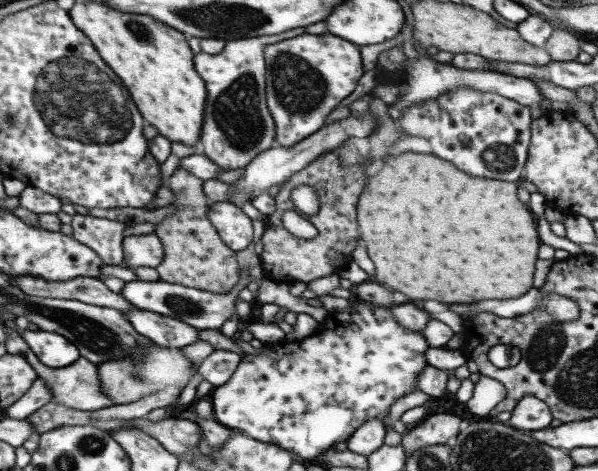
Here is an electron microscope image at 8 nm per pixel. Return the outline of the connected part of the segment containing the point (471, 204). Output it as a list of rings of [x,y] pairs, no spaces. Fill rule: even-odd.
[[[410,151],[402,152],[399,156],[389,155],[383,162],[383,166],[373,174],[363,192],[359,194],[357,200],[357,226],[359,234],[367,246],[367,256],[373,260],[375,266],[375,280],[381,284],[387,284],[387,288],[405,294],[411,300],[437,300],[437,302],[459,302],[459,304],[469,304],[477,300],[507,300],[507,298],[519,298],[531,288],[531,276],[533,276],[533,262],[539,246],[539,238],[535,232],[535,222],[533,216],[523,208],[523,204],[515,196],[516,184],[511,182],[497,182],[497,180],[487,180],[487,178],[471,178],[457,168],[453,168],[449,162],[435,158],[431,154],[417,154]]]

